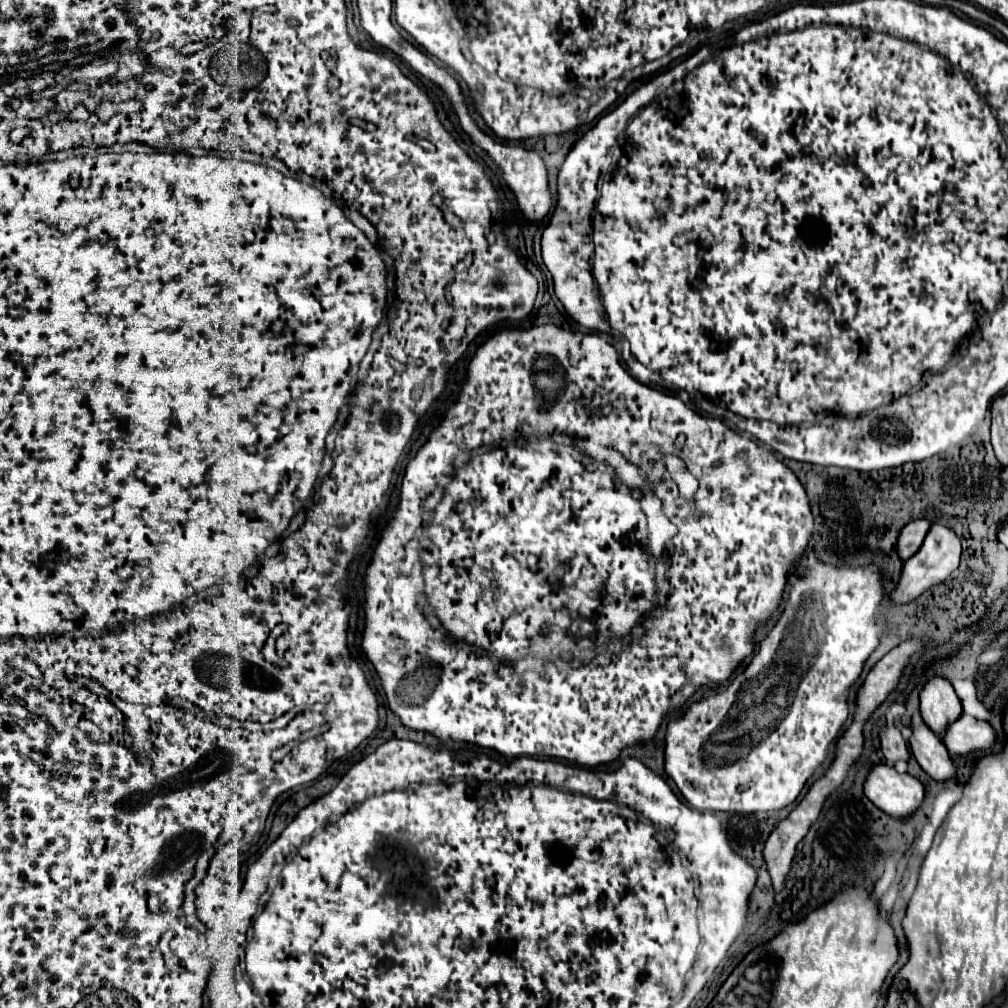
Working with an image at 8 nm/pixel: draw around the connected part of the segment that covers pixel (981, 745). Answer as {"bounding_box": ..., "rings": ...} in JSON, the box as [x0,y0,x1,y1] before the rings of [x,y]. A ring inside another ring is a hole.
{"bounding_box":[943,714,997,754],"rings":[[[961,714],[959,722],[953,722],[943,738],[949,752],[955,754],[971,754],[971,752],[985,752],[997,742],[997,732],[991,728],[989,722],[977,720],[969,714]]]}

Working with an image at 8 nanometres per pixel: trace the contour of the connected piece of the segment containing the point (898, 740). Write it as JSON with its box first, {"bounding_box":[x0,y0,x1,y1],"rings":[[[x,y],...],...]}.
{"bounding_box":[881,726,909,766],"rings":[[[893,726],[883,728],[883,732],[881,732],[881,750],[883,750],[883,756],[887,758],[889,766],[893,766],[899,760],[905,760],[905,762],[909,760],[907,742],[903,740],[901,732]]]}

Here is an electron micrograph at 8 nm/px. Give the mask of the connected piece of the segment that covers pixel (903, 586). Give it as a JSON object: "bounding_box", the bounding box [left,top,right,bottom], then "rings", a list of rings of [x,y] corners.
{"bounding_box":[891,524,961,602],"rings":[[[933,524],[921,550],[917,554],[913,554],[905,564],[903,564],[903,574],[901,574],[901,580],[897,584],[897,588],[893,590],[891,598],[895,602],[909,602],[913,598],[917,598],[919,594],[923,594],[927,588],[931,588],[933,584],[939,584],[943,582],[957,566],[959,566],[959,556],[961,556],[961,542],[959,542],[959,536],[943,526],[943,524]]]}

